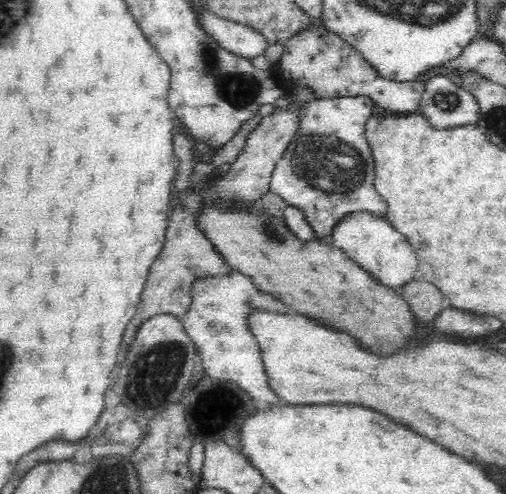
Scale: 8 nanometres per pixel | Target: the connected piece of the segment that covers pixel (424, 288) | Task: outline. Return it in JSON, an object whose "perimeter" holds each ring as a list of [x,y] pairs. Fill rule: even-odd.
{"perimeter":[[[411,280],[402,287],[402,297],[409,303],[416,320],[432,322],[441,310],[449,306],[443,294],[431,282]]]}

